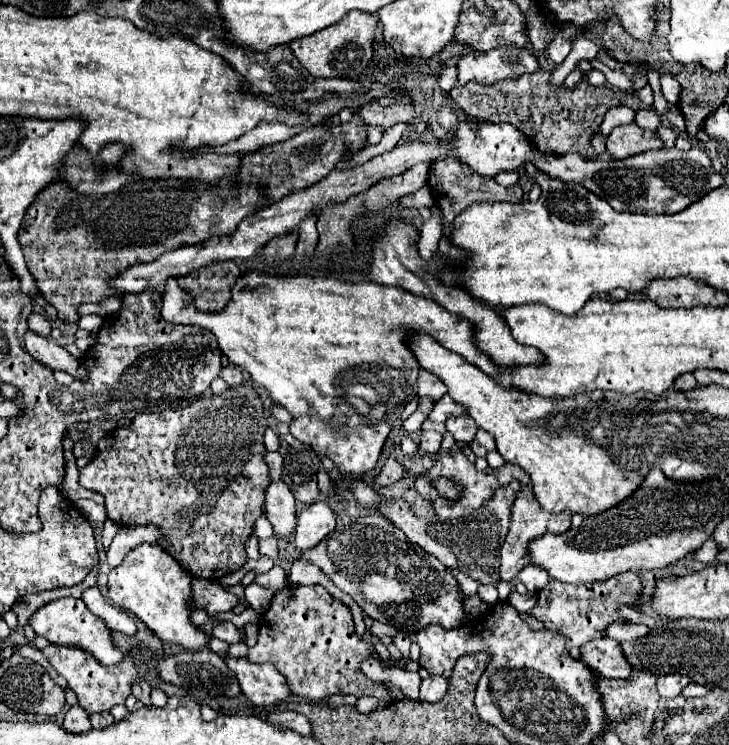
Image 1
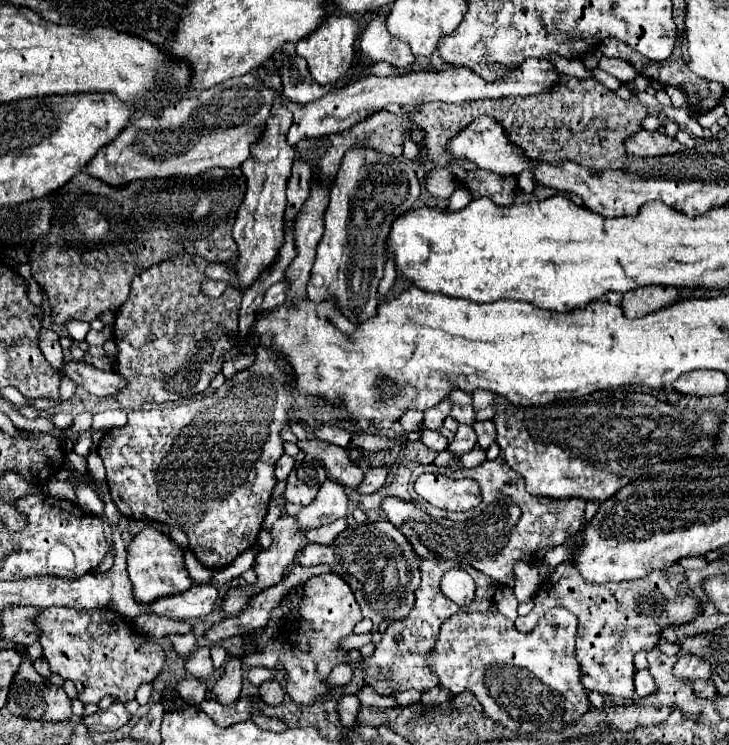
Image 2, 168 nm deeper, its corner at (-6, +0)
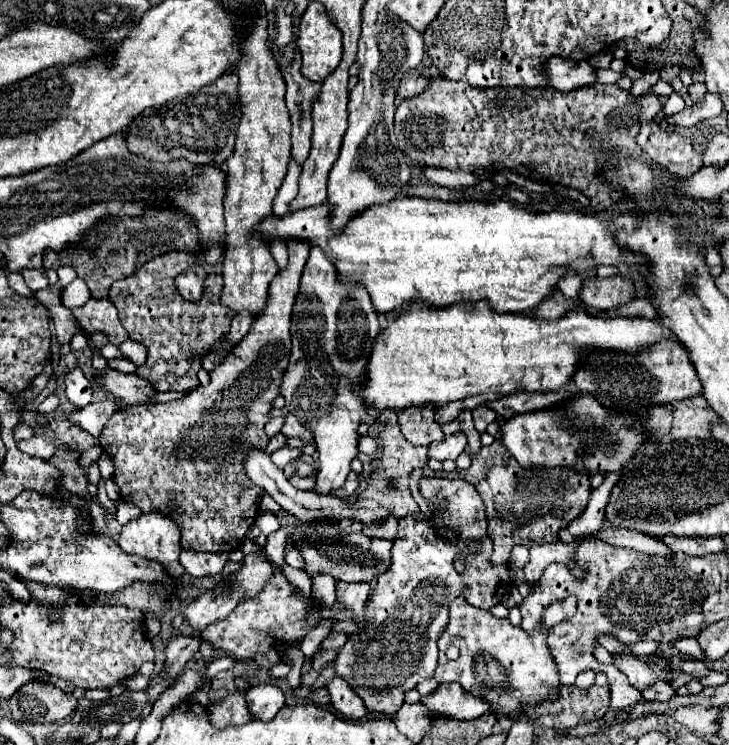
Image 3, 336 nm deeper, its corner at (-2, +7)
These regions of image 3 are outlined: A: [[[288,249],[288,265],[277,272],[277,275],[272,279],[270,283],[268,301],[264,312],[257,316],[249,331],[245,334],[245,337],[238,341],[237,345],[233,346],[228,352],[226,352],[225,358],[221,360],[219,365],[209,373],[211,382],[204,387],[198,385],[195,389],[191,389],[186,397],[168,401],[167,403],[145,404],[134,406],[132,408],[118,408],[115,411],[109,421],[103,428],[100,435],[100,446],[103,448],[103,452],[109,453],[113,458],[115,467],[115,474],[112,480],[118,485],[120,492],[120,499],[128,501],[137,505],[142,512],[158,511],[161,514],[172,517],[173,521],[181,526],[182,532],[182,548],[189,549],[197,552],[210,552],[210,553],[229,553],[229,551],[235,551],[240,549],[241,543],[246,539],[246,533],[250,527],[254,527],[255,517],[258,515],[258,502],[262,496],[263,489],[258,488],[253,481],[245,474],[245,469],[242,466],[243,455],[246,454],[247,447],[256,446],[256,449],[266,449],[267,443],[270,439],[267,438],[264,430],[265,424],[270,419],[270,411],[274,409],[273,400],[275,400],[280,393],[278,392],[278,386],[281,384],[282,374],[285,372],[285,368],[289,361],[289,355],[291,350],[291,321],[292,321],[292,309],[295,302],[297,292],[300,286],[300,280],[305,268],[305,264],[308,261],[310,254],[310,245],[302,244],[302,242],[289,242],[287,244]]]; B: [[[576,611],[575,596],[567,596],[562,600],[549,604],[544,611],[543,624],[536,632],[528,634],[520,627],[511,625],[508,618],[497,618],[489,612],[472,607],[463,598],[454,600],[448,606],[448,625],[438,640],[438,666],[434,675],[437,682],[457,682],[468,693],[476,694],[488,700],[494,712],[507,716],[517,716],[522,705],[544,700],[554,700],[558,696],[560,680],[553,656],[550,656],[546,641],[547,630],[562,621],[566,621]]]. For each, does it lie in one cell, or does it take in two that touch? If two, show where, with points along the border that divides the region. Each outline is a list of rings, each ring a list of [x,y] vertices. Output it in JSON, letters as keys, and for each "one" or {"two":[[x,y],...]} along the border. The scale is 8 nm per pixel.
{"A":"one","B":"one"}

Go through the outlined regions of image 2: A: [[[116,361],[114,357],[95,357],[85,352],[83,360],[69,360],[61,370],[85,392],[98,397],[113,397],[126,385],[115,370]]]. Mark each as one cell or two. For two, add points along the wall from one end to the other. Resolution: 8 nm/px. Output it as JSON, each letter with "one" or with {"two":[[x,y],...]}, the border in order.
{"A":{"two":[[82,360],[100,369],[114,370]]}}

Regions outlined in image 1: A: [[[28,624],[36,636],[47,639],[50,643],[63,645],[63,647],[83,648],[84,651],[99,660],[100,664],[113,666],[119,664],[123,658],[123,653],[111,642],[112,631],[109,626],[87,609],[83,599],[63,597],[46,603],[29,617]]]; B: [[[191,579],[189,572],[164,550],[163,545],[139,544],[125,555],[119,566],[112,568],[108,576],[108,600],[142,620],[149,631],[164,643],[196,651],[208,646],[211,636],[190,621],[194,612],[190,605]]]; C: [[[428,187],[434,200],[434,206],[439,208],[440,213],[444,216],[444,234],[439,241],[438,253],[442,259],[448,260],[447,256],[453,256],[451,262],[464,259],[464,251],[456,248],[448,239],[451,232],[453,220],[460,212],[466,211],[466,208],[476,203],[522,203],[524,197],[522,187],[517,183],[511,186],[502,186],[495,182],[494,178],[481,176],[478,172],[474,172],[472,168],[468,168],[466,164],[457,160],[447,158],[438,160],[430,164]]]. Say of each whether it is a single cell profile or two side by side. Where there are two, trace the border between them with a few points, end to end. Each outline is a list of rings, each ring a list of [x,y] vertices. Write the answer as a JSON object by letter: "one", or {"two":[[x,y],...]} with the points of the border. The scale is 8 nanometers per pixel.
{"A":"one","B":"one","C":"one"}

